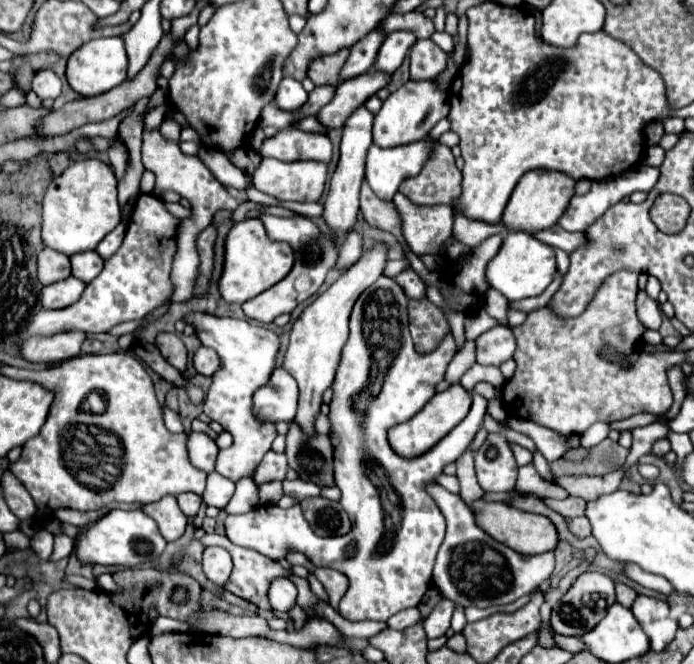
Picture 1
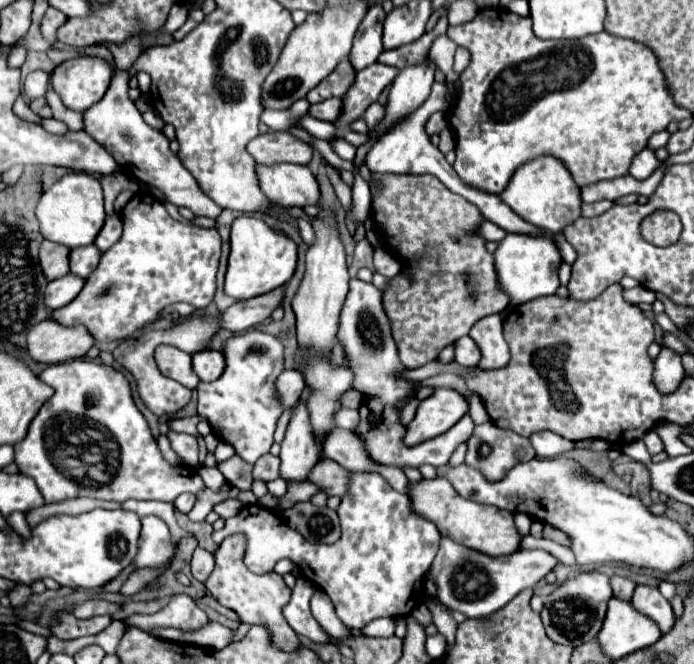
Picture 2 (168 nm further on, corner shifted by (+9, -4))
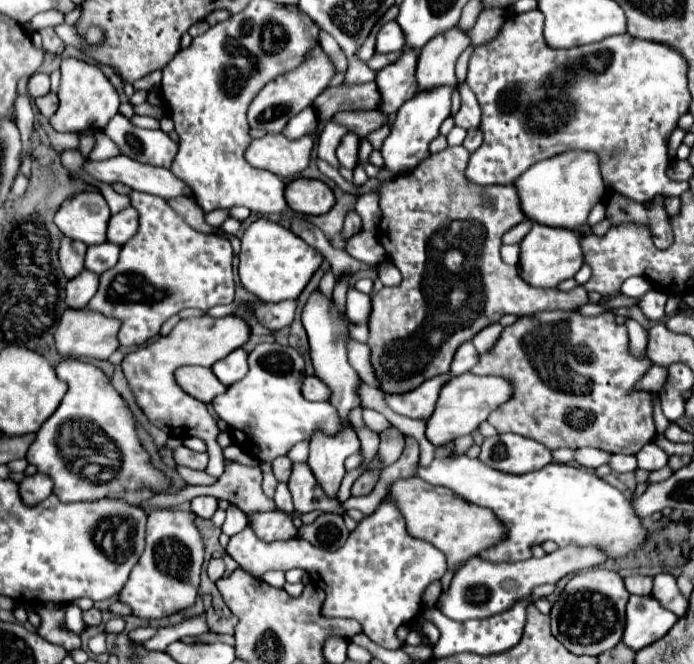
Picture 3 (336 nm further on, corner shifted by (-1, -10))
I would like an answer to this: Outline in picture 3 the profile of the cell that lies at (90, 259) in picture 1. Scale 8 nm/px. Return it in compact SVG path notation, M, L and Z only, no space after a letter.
M109 243L93 245L87 249L85 269L95 275L103 275L107 269L111 269L117 263L117 259L119 259L119 247Z

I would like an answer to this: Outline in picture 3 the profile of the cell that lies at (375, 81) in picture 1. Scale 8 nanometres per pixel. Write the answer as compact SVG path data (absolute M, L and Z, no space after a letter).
M405 49L403 57L397 63L377 71L375 83L381 95L381 103L379 103L381 113L385 115L397 113L397 109L417 93L415 65L417 65L417 53Z

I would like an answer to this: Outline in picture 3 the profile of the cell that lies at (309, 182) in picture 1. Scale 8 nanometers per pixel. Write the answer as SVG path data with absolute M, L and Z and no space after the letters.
M305 177L293 179L285 185L285 199L293 211L303 215L323 215L335 203L333 191L323 181Z

